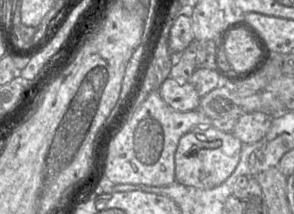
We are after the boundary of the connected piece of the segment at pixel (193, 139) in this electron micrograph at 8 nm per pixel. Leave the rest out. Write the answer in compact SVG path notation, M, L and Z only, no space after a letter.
M213 126L194 128L184 134L175 152L176 182L198 189L212 189L221 185L236 169L243 143L232 133Z

